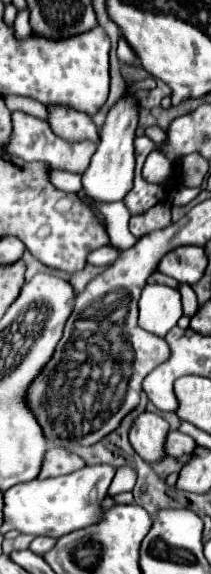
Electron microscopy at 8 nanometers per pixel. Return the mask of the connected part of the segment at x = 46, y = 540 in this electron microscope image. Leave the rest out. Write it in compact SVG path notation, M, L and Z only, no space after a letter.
M36 537L36 539L30 543L30 551L38 553L38 555L44 555L44 553L48 553L48 549L52 549L54 543L56 543L56 541L52 541L50 537Z

